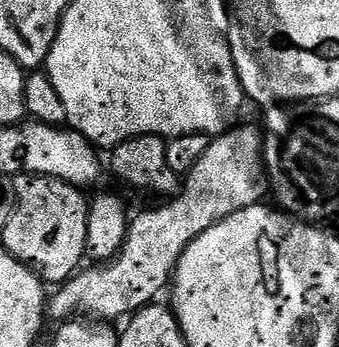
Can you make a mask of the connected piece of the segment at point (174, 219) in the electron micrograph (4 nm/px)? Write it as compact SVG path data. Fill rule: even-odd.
M235 125L233 128L226 130L223 134L211 137L208 149L204 151L204 156L200 156L200 160L196 160L196 168L192 168L184 175L184 181L181 183L180 189L177 194L173 195L163 206L158 206L155 210L146 210L139 218L135 217L130 223L130 228L126 232L126 239L122 245L122 250L115 258L110 259L109 262L91 265L91 270L83 269L81 272L74 275L68 282L61 283L57 287L58 295L51 297L48 302L48 314L51 319L55 318L55 323L61 324L67 320L73 319L75 316L82 316L87 310L87 315L93 316L98 320L114 320L110 318L122 318L133 316L138 313L144 306L151 305L155 301L154 298L162 289L171 285L174 277L174 269L180 260L180 256L184 252L184 248L188 248L188 244L192 244L192 240L196 240L196 236L200 236L204 232L208 232L208 228L212 228L216 224L220 224L220 220L228 220L228 216L236 216L236 212L244 212L244 208L252 208L259 204L265 203L268 198L268 191L270 190L270 180L266 176L266 160L264 157L264 134L261 129L258 130L254 126L241 126Z

